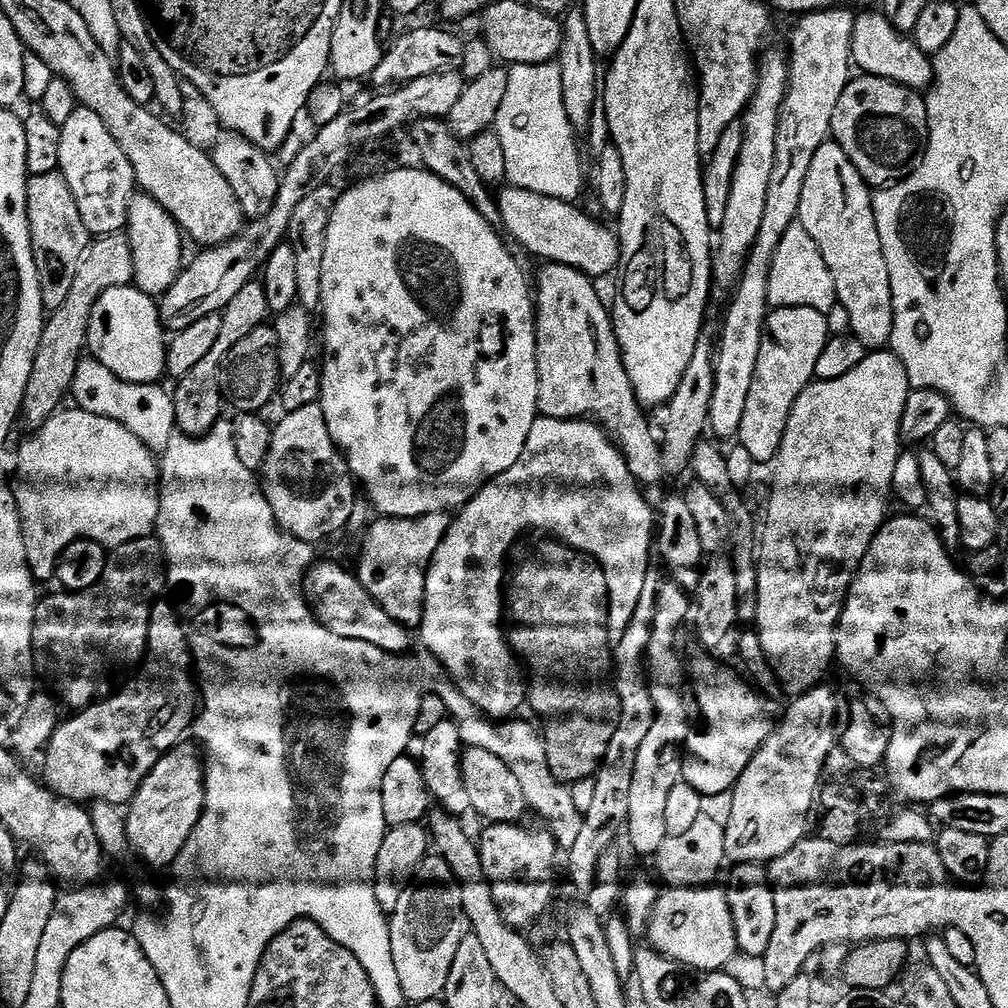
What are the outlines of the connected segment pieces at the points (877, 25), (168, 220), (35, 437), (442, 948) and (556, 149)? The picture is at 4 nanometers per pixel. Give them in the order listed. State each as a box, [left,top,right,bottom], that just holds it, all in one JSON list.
[[852,11,934,90],[126,194,186,298],[14,406,160,582],[390,855,469,1005],[494,63,584,202]]

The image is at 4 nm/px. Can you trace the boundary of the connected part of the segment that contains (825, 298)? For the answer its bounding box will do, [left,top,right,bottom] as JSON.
[768,222,838,314]

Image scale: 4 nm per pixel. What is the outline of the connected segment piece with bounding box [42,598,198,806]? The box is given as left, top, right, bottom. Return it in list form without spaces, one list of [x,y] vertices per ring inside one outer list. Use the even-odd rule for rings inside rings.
[[[164,598],[157,599],[152,606],[148,651],[142,661],[142,668],[148,671],[148,676],[130,681],[117,696],[112,696],[109,700],[97,699],[88,708],[72,714],[65,724],[64,721],[57,723],[42,756],[42,780],[60,799],[73,802],[101,800],[117,806],[127,805],[150,774],[150,770],[154,770],[156,763],[189,735],[198,715],[198,684],[194,679],[192,645],[190,636],[184,633],[184,628],[180,625],[179,614]]]

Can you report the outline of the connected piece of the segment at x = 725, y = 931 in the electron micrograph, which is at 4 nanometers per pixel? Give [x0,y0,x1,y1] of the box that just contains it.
[646,886,738,972]

